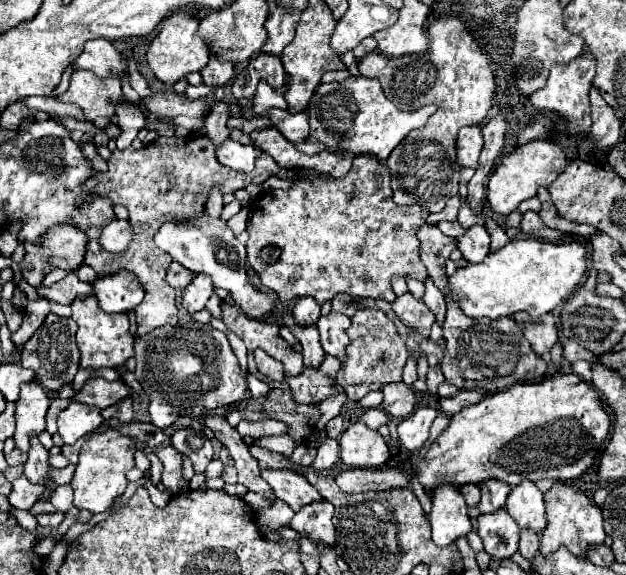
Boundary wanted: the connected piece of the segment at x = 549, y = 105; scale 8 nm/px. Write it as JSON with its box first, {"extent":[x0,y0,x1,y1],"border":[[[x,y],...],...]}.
{"extent":[531,51,597,135],"border":[[[585,51],[581,57],[575,57],[569,63],[555,63],[551,67],[547,85],[531,95],[533,107],[537,107],[541,111],[557,111],[561,117],[565,117],[569,121],[569,127],[567,127],[569,135],[575,135],[575,133],[587,135],[589,133],[589,127],[591,127],[589,89],[591,89],[591,81],[595,77],[595,61],[597,59],[589,51]]]}

